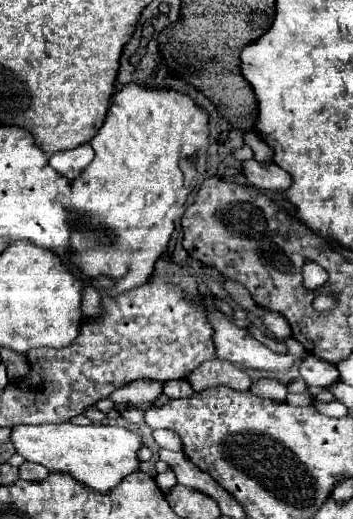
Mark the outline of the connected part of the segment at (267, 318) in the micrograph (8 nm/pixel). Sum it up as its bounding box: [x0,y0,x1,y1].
[262,312,290,340]

